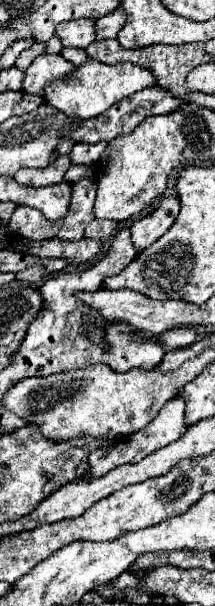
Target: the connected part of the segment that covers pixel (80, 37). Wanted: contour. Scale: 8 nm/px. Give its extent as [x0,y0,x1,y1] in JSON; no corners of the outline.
[56,20,96,48]

